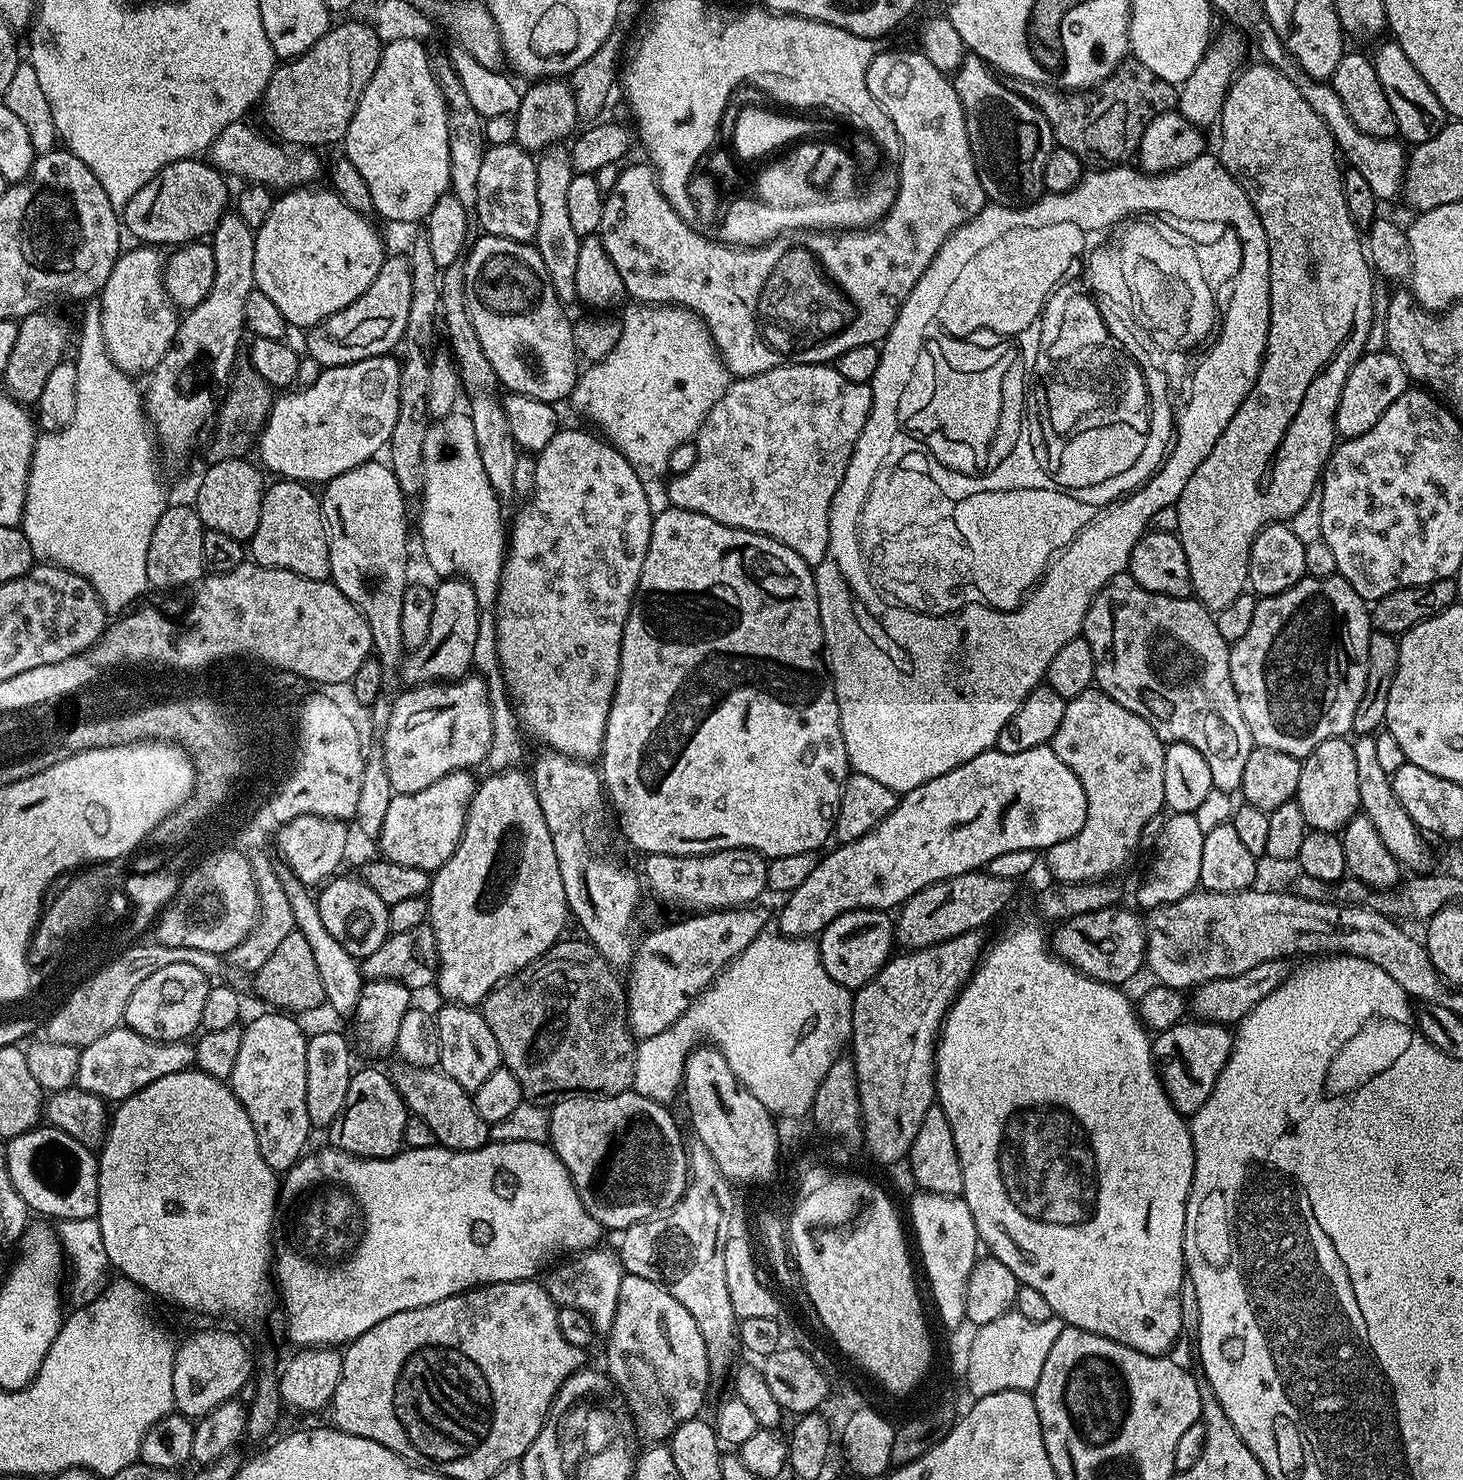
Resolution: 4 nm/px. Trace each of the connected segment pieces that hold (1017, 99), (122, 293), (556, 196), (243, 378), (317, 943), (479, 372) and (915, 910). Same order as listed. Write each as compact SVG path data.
M971 54L965 55L951 77L958 102L962 102L970 150L985 197L993 204L1023 208L1044 192L1042 170L1046 170L1046 158L1050 158L1054 147L1052 127L1030 101L1012 91L1007 83L1000 84L999 79L979 56Z
M132 246L129 250L121 251L114 262L114 270L110 270L110 278L106 278L106 286L100 291L98 303L100 306L100 325L102 338L114 366L126 375L140 378L140 375L151 374L162 362L162 358L170 350L176 337L178 327L178 309L168 297L164 288L165 257L160 257L161 249L156 246Z
M561 142L559 144L551 144L550 147L545 148L543 152L539 153L535 157L536 161L536 173L538 174L538 230L536 231L535 246L538 250L538 254L542 254L542 262L546 266L546 274L550 274L550 282L554 286L554 294L556 299L560 301L561 305L568 306L568 303L575 301L577 299L575 292L575 274L577 273L577 261L579 246L581 244L581 237L578 234L574 234L574 226L570 223L570 209L567 204L570 203L570 182L574 175L574 169L572 166L572 154L567 143Z
M237 365L229 382L226 396L217 409L216 427L218 426L218 430L206 448L205 461L208 464L217 464L222 461L245 457L251 444L253 447L255 436L268 420L269 410L272 408L273 389L251 365Z
M287 868L279 869L278 876L288 903L290 903L290 909L292 909L295 931L300 932L306 938L310 950L313 951L314 962L317 963L318 974L321 975L327 1007L332 1007L340 1016L351 1017L358 1006L362 986L366 982L364 975L360 973L360 961L355 956L346 954L341 944L327 933L326 926L322 924L322 918L319 917L316 899L313 893L309 893L311 892L309 887Z
M459 263L451 264L443 269L440 281L440 312L442 328L448 331L448 340L452 343L451 355L457 368L460 369L460 383L466 393L466 400L472 403L470 415L474 426L474 438L478 442L478 454L482 458L482 470L486 470L486 478L490 478L490 486L494 486L496 495L501 498L511 497L514 466L518 455L516 437L512 435L512 425L506 418L501 397L496 397L498 381L494 374L494 366L482 354L482 344L478 342L478 334L474 334L474 322L470 322L470 314L466 310L464 298L464 269Z
M977 870L958 874L954 878L946 878L942 882L934 882L926 886L926 890L918 890L904 904L901 904L894 916L894 940L901 949L915 950L929 948L938 942L946 942L958 938L967 932L983 929L983 924L988 924L1008 903L1016 892L1017 885L1006 878L994 878L987 870Z

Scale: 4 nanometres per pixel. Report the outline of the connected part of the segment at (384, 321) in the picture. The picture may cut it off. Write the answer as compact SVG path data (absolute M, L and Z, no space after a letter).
M385 255L378 278L357 300L350 302L338 314L330 314L321 324L307 329L307 355L321 364L322 368L337 368L343 364L353 364L366 358L387 356L392 347L404 339L406 322L410 318L410 294L412 293L412 271L407 255Z

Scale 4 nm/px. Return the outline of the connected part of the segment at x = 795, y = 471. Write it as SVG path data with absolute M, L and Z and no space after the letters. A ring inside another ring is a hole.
M831 363L783 364L757 376L733 379L696 433L694 466L667 481L668 503L706 514L706 518L731 528L774 538L814 570L826 558L830 502L834 502L834 490L846 474L846 462L850 462L854 442L866 426L871 405L871 383L849 382Z

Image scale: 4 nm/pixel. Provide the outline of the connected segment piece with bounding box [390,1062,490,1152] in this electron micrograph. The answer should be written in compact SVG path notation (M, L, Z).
M396 1062L390 1068L392 1085L398 1090L411 1115L422 1118L430 1130L434 1130L436 1144L441 1148L449 1148L452 1152L469 1152L479 1150L483 1144L489 1143L490 1125L478 1114L476 1101L465 1088L458 1086L454 1078L435 1067L414 1068L411 1064Z

